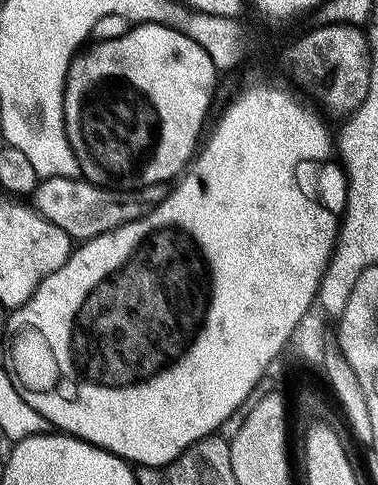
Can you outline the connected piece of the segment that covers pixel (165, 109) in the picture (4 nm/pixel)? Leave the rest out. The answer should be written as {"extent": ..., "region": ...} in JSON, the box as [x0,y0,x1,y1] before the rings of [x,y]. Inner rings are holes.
{"extent":[64,24,216,190],"region":[[[134,24],[127,27],[126,32],[120,34],[120,38],[99,40],[83,47],[68,66],[66,85],[64,86],[64,130],[68,134],[72,154],[76,154],[79,173],[91,184],[119,190],[143,186],[162,186],[167,183],[165,180],[173,181],[194,159],[194,153],[203,139],[204,129],[207,127],[206,115],[210,112],[210,99],[214,96],[214,75],[216,75],[216,69],[212,58],[208,58],[208,54],[201,46],[192,42],[192,38],[163,24]]]}

